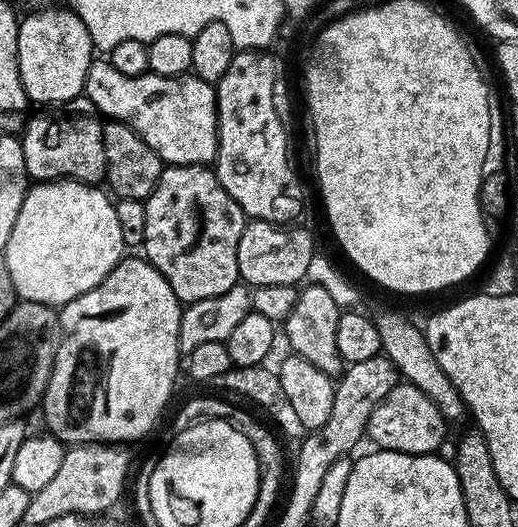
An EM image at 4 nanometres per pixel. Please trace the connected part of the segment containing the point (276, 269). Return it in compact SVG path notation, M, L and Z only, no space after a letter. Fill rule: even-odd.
M252 219L244 222L241 241L237 241L237 269L240 280L254 289L261 285L294 287L306 280L309 261L317 254L311 235L300 225L280 225Z

